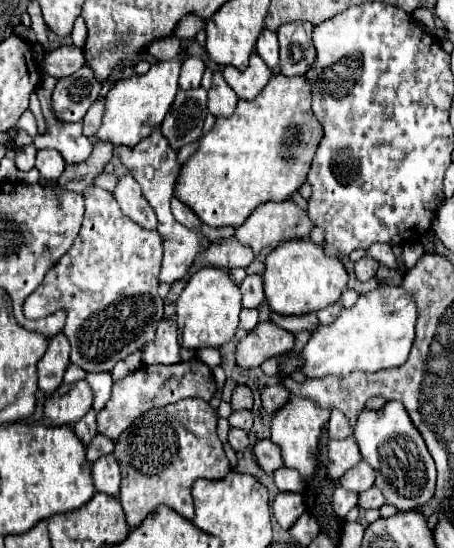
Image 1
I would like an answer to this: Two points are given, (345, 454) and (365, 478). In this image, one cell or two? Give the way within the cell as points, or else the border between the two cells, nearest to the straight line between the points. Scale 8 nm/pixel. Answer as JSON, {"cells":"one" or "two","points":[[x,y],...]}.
{"cells":"two","points":[[338,483],[340,478],[350,468],[353,468],[363,459]]}

